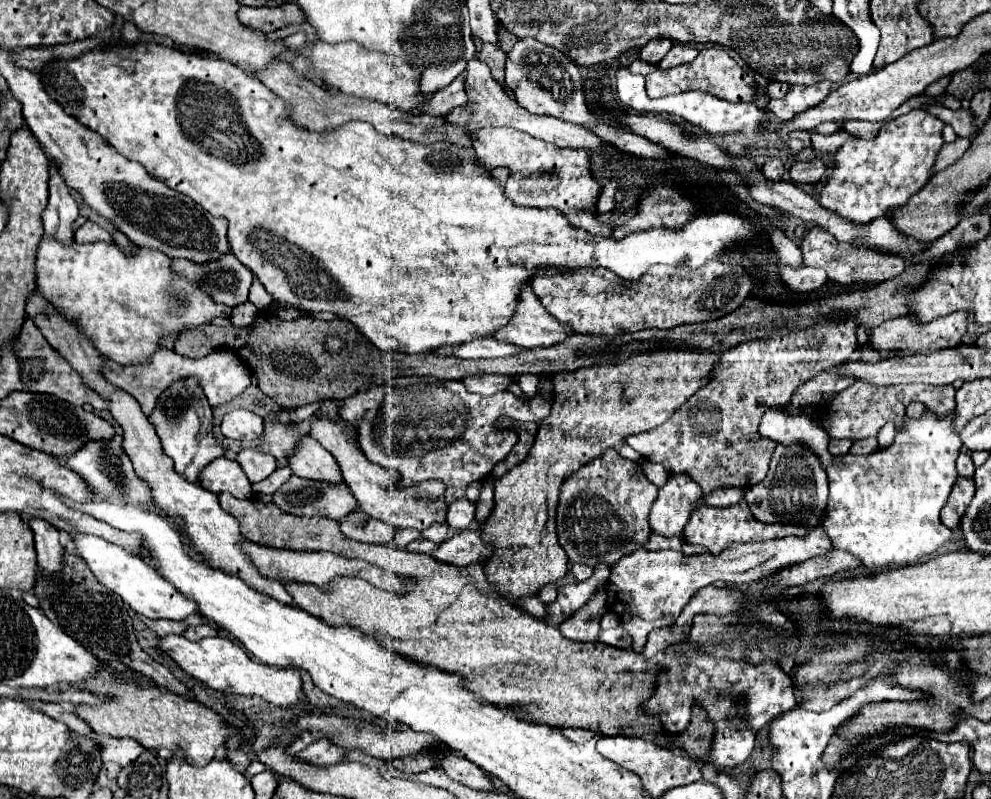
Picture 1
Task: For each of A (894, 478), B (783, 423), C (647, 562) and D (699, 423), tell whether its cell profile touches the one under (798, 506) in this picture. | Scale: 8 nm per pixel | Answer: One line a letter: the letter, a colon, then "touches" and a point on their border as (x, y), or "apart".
A: touches (828, 489)
B: touches (807, 451)
C: touches (813, 527)
D: touches (765, 474)

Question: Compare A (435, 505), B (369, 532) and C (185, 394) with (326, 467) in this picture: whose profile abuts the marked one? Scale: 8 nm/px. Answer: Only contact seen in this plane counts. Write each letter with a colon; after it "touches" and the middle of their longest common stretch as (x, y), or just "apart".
A: touches (330, 454)
B: apart
C: apart

